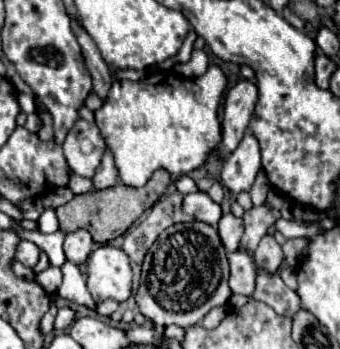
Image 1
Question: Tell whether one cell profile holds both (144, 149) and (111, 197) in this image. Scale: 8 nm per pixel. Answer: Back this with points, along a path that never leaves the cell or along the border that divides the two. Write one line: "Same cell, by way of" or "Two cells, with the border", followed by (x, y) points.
Two cells, with the border (119, 183), (133, 187), (145, 186), (146, 182), (154, 175), (154, 172), (160, 168), (166, 169), (175, 179)

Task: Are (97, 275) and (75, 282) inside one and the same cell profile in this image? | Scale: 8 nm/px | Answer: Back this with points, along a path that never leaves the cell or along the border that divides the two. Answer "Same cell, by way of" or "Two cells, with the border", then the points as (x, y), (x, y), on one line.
Two cells, with the border (84, 270), (84, 273), (87, 277), (88, 292), (90, 292), (92, 298), (97, 303)

